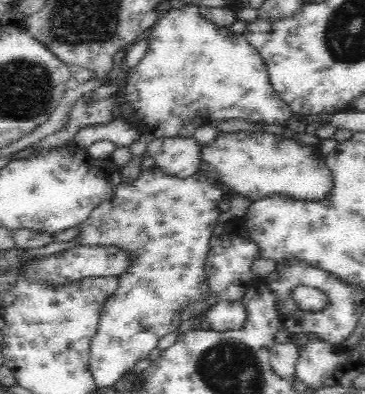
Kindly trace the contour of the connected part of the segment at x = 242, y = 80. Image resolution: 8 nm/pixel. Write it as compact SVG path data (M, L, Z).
M195 5L170 9L160 14L158 22L150 28L148 48L142 60L127 70L123 89L118 98L126 99L136 109L136 118L142 130L150 132L154 139L194 139L198 128L218 128L228 120L244 120L254 124L286 126L289 120L298 118L272 88L265 60L242 33L234 33L230 27L214 24Z

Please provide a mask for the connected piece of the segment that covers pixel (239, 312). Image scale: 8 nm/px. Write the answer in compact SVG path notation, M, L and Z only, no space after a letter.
M242 301L214 304L205 314L211 332L238 330L247 318L247 303Z

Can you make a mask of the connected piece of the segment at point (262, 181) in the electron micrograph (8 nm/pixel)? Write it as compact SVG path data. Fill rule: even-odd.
M249 132L223 133L216 142L202 146L202 164L200 171L214 173L220 183L231 193L257 201L268 196L282 194L290 198L305 201L326 200L334 190L332 171L325 165L324 156L319 147L307 147L297 140L286 140L274 134L249 134Z

